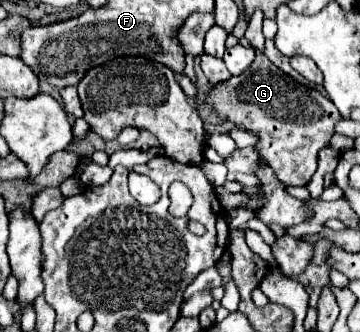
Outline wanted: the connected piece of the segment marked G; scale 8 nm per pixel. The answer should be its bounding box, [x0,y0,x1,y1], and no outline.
[208,53,342,185]

